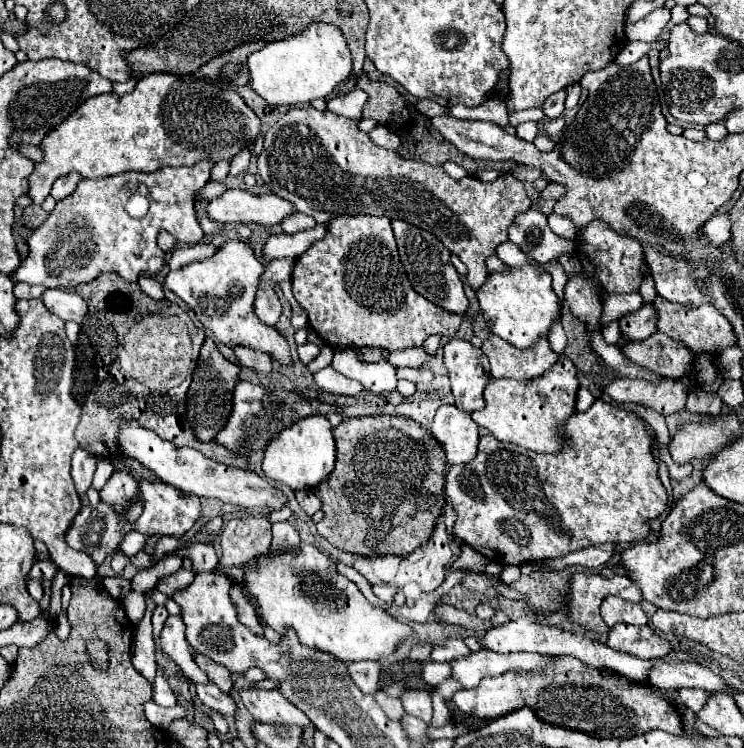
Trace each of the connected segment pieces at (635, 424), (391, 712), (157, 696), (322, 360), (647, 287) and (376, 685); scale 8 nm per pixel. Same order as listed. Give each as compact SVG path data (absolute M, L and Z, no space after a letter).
M596 397L596 401L592 403L592 407L588 411L570 415L566 419L566 423L558 425L558 431L568 437L564 449L558 453L534 453L534 451L528 451L528 449L512 445L512 443L504 445L494 435L480 437L478 455L470 463L450 467L450 471L446 475L446 497L452 501L452 505L458 513L456 523L454 523L454 535L458 535L464 543L468 543L472 549L482 553L486 559L500 563L500 565L524 565L524 563L532 563L532 561L540 561L540 559L556 559L556 557L564 557L572 551L576 551L578 547L588 547L588 545L598 545L598 543L608 543L608 541L610 543L644 541L650 535L650 521L656 519L666 509L668 497L666 497L666 489L662 487L662 483L658 479L658 465L654 463L654 459L650 455L650 437L642 425L642 421L638 419L638 415L624 411L620 407L614 407L614 405L606 403L602 397Z
M378 691L374 697L376 697L378 705L382 707L382 711L384 711L390 719L400 719L400 717L404 715L402 703L400 703L398 697L390 697L390 695L386 695L384 691Z
M158 669L158 675L156 675L156 683L153 685L153 701L156 701L158 705L164 705L164 707L174 707L176 705L176 695L170 685L168 685L168 679L164 675L164 669Z
M324 347L324 349L320 351L320 355L318 355L316 359L312 359L306 367L308 367L310 371L322 369L322 367L326 367L326 365L330 365L330 363L332 363L332 355L334 355L334 351L332 351L332 349L328 349L328 347Z
M650 277L650 279L642 281L642 285L640 285L640 291L638 291L638 293L642 295L644 305L650 305L650 303L652 303L652 299L656 297L656 287L654 287L654 279Z
M356 661L348 663L348 675L355 682L362 693L376 693L380 689L380 665L376 661Z

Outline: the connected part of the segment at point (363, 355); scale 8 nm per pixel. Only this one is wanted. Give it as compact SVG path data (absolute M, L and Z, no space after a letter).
M362 349L362 351L356 351L358 353L358 357L362 359L362 361L382 361L384 357L388 357L388 353L386 353L386 349Z

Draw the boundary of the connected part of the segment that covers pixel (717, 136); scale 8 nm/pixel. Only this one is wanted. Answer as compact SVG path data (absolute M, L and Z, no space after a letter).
M722 121L706 125L704 131L706 131L706 137L708 137L708 139L714 139L714 141L720 141L720 139L724 139L724 137L728 135L728 131L726 131L726 127L724 127Z

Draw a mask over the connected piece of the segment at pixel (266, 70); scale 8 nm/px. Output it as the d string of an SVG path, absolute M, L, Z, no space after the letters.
M312 23L290 39L268 43L260 51L248 55L246 63L252 91L270 105L296 105L324 99L352 73L352 55L344 35L328 23Z

